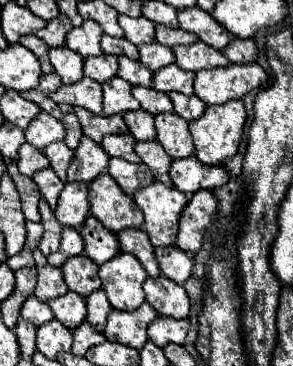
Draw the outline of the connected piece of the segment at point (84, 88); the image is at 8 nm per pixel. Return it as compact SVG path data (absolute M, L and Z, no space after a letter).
M82 78L80 82L72 86L60 86L50 96L56 104L70 104L70 106L82 106L94 114L102 112L102 88L98 82L90 78Z

